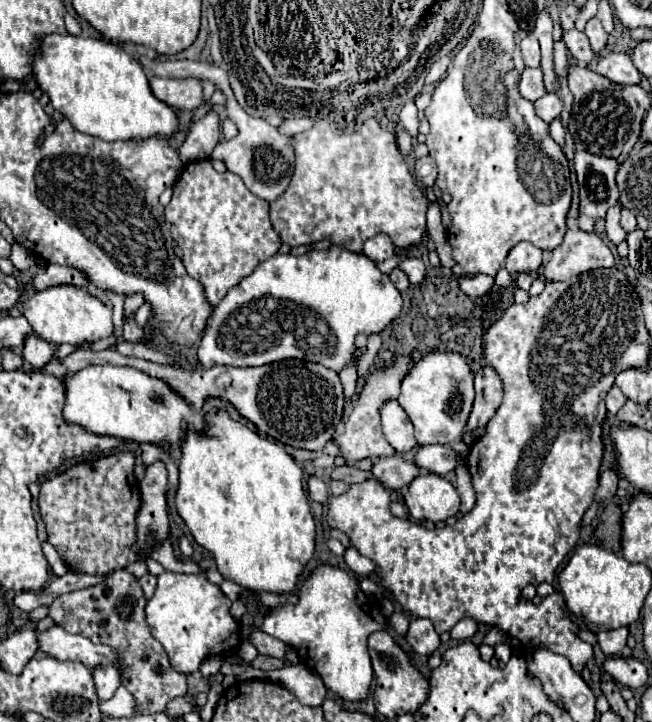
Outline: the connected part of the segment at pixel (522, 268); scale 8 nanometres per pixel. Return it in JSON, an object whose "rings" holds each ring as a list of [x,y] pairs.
{"rings":[[[520,242],[508,254],[506,270],[512,272],[512,274],[522,274],[522,272],[534,274],[542,266],[542,260],[544,260],[542,256],[544,256],[544,252],[540,248],[536,248],[534,244]]]}

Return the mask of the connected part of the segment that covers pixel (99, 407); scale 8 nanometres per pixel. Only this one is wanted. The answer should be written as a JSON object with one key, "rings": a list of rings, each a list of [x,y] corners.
{"rings":[[[86,366],[64,378],[64,420],[96,436],[114,436],[138,444],[156,444],[170,454],[180,448],[186,432],[204,432],[204,416],[194,410],[164,380],[152,378],[132,366]]]}

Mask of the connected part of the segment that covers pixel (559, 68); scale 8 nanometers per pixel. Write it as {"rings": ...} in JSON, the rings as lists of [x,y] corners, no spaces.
{"rings":[[[564,42],[554,44],[554,70],[560,76],[568,68],[568,50],[564,48]]]}

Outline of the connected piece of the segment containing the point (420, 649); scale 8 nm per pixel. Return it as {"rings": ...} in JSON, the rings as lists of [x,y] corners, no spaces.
{"rings":[[[412,618],[406,640],[414,648],[414,652],[426,656],[430,656],[440,646],[440,636],[436,634],[434,624],[428,618]]]}

